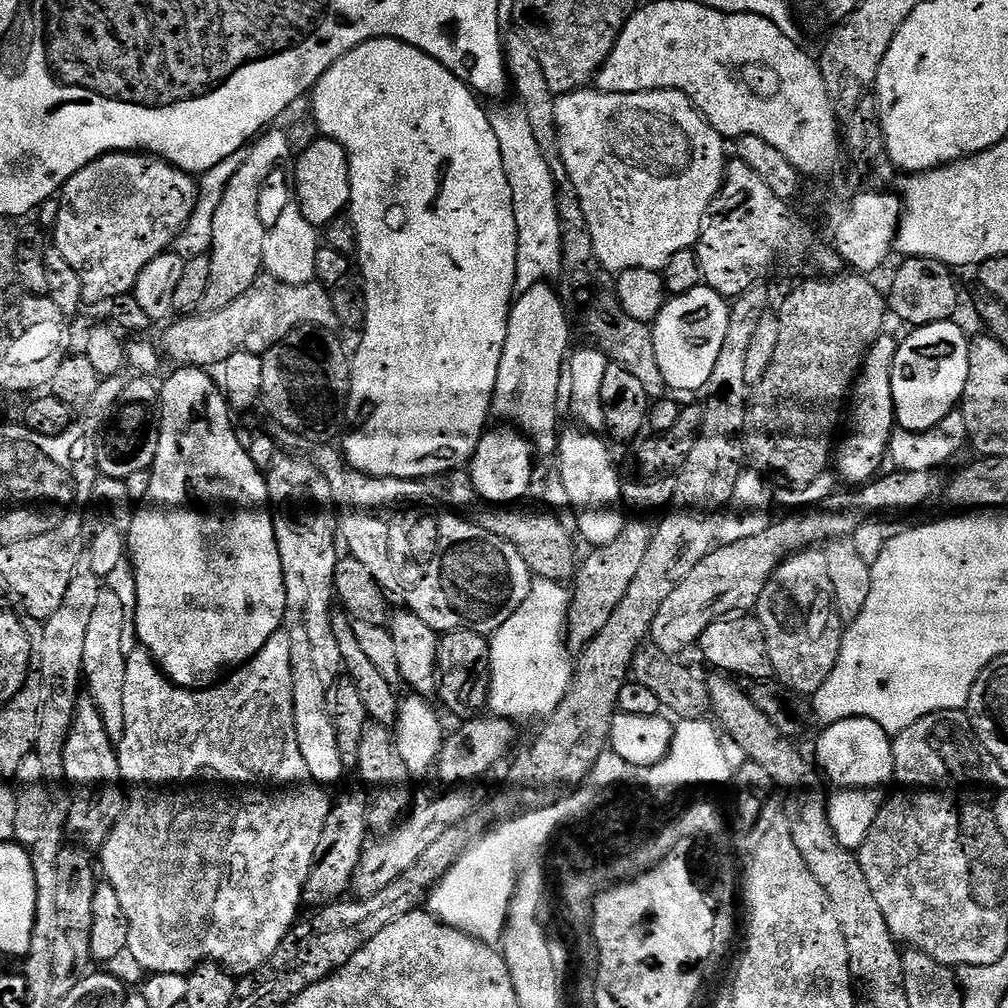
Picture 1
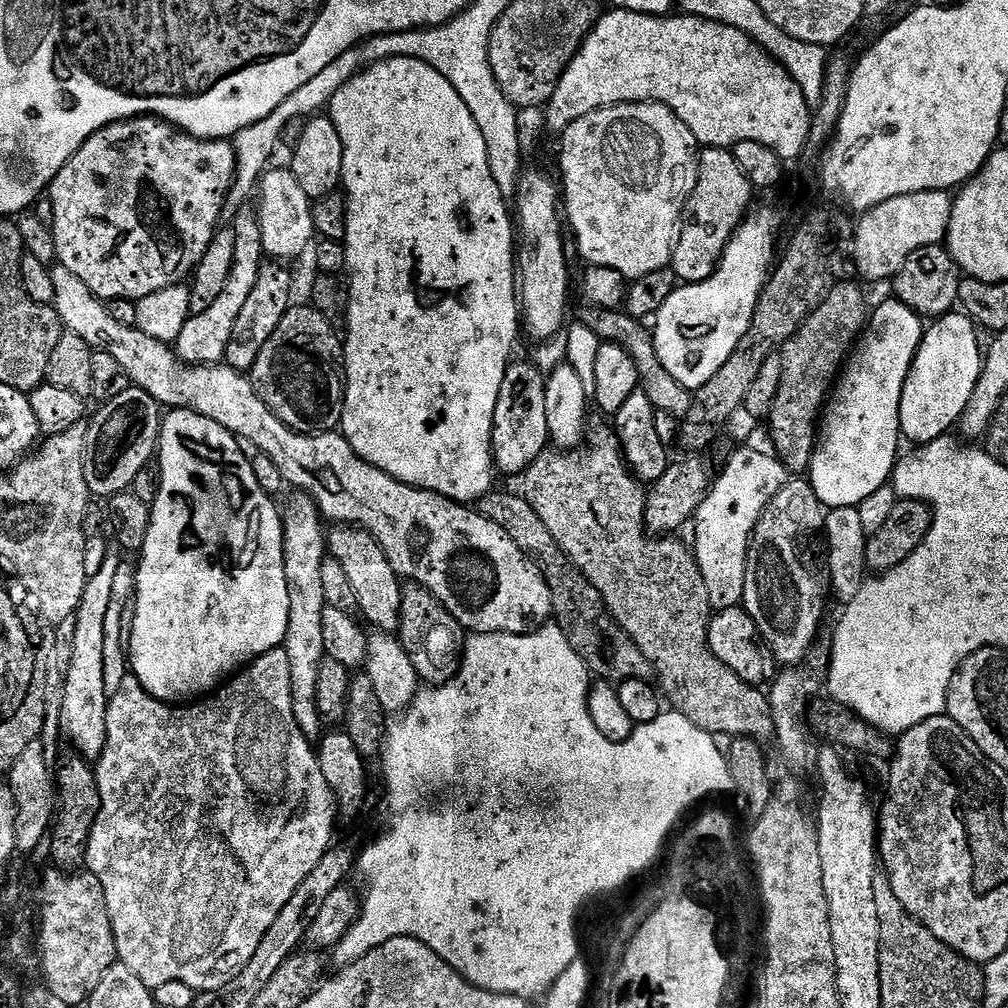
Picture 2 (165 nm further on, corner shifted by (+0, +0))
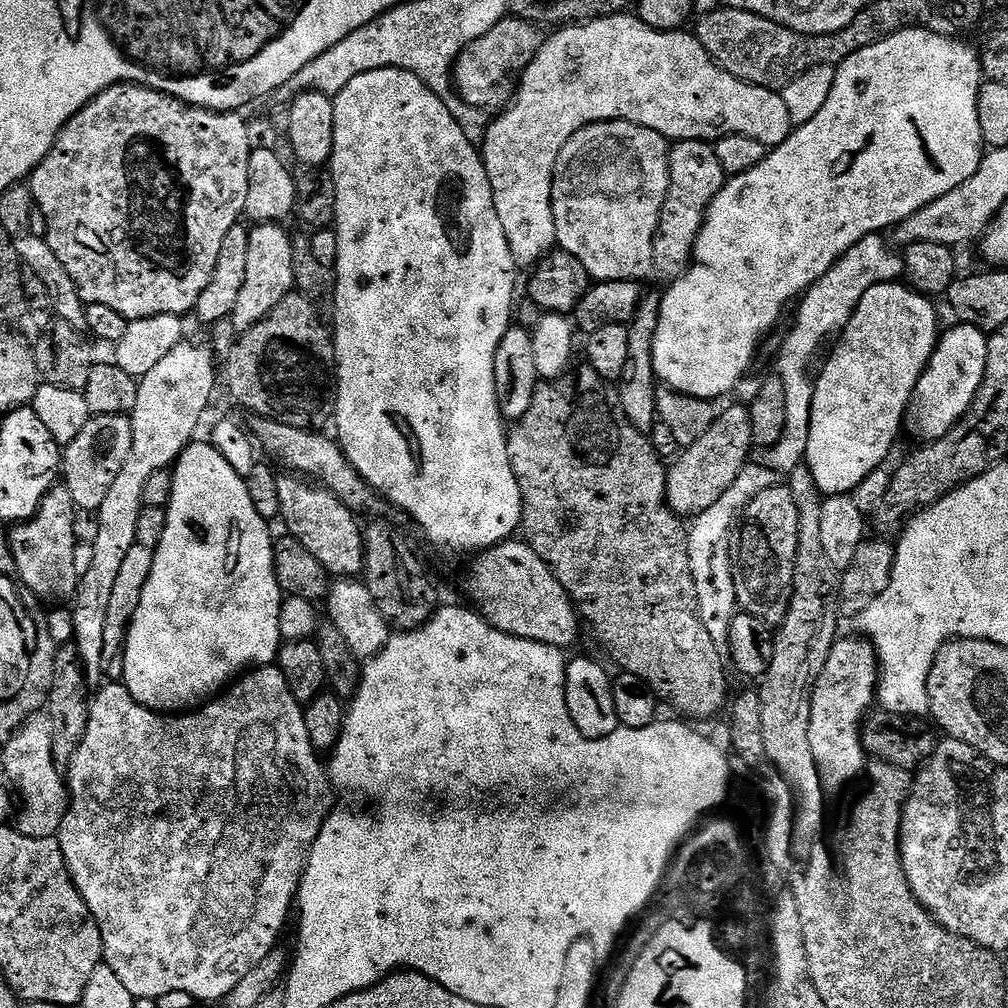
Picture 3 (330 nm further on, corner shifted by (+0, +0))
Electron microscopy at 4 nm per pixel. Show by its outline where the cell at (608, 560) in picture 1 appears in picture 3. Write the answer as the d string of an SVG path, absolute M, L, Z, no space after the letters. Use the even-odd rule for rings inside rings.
M742 403L725 412L723 409L717 415L714 426L710 426L710 430L706 430L706 434L702 434L694 446L683 449L671 461L666 486L668 505L681 518L700 516L730 490L738 474L742 473L742 468L749 463L753 452L752 427L747 407Z

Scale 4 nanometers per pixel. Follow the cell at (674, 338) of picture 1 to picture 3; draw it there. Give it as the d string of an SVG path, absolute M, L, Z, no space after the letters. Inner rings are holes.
M928 26L904 28L892 36L850 54L841 64L835 65L836 77L834 90L826 98L826 106L810 118L810 122L793 127L792 132L777 148L771 149L767 158L754 170L746 174L731 177L724 189L714 198L714 202L704 213L704 225L696 239L696 248L692 251L693 261L688 271L678 280L667 286L668 293L663 293L658 318L658 334L654 338L654 370L661 385L673 388L687 396L697 396L703 400L715 401L716 396L724 396L744 375L760 348L760 339L775 326L784 312L784 307L793 300L799 301L809 288L830 271L862 238L887 233L895 229L906 218L918 214L930 202L950 194L966 182L980 168L980 162L986 155L986 145L982 126L978 122L978 94L982 83L982 56L964 40L955 40L952 36L943 36L940 32L931 32Z

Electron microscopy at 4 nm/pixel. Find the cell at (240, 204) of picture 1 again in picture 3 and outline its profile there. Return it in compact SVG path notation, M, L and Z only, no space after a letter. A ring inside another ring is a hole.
M182 342L150 370L150 374L139 377L138 402L134 402L134 410L130 413L134 430L134 446L130 450L130 458L126 458L126 466L118 474L118 479L110 486L99 513L99 535L91 544L94 550L94 562L90 562L90 570L80 578L80 586L74 597L74 634L72 640L80 655L80 663L84 665L84 674L89 685L101 683L106 661L106 614L110 610L110 593L114 590L114 582L126 559L130 546L136 544L138 534L138 514L144 509L143 490L146 482L158 471L171 469L176 459L184 453L184 449L193 443L196 427L212 400L212 391L218 380L218 364L212 352L204 344L188 344Z

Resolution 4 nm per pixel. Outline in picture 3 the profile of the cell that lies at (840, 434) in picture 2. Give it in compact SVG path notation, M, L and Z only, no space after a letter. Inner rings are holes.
M904 282L879 284L866 290L850 322L839 333L832 357L821 372L819 369L814 380L814 402L810 406L810 442L806 442L804 458L818 490L825 497L849 495L891 454L896 435L902 432L918 378L936 349L936 308L932 304L935 303L929 297Z

